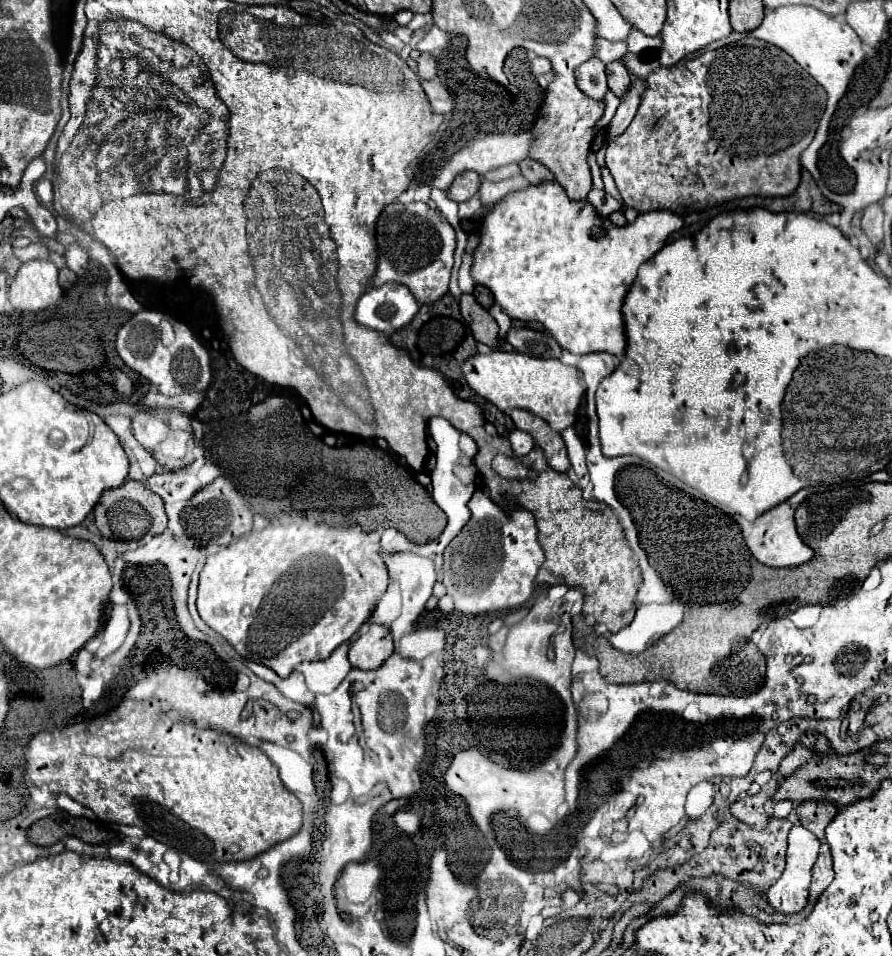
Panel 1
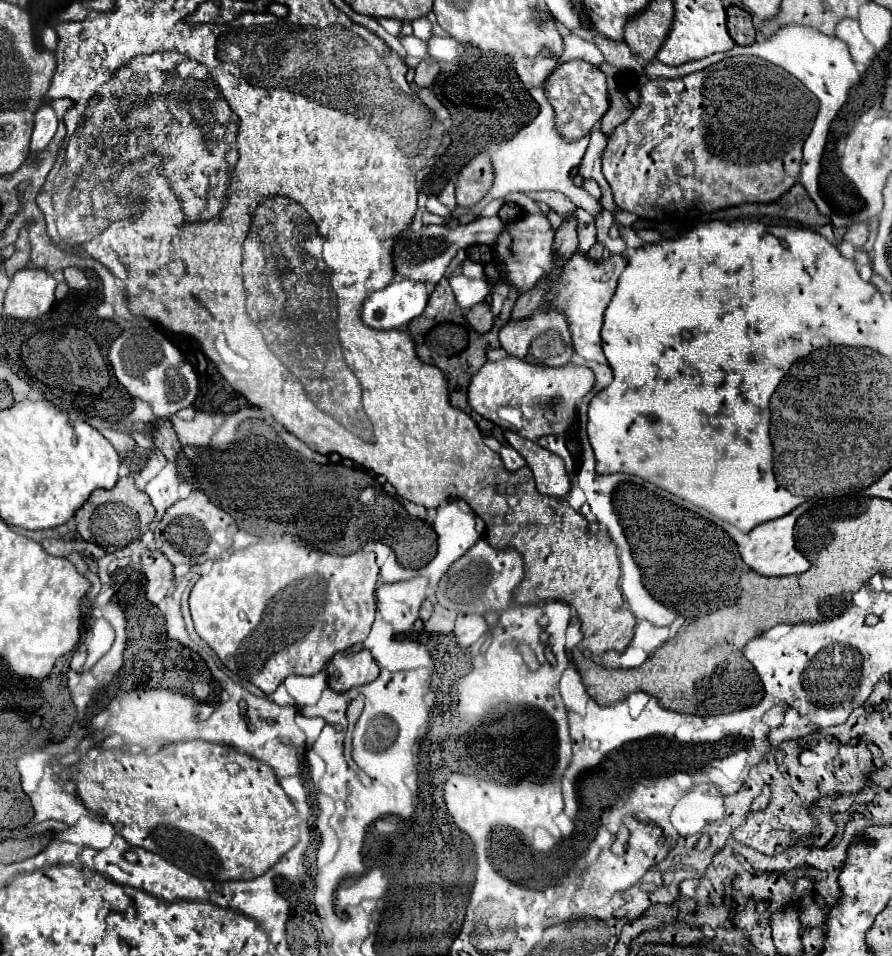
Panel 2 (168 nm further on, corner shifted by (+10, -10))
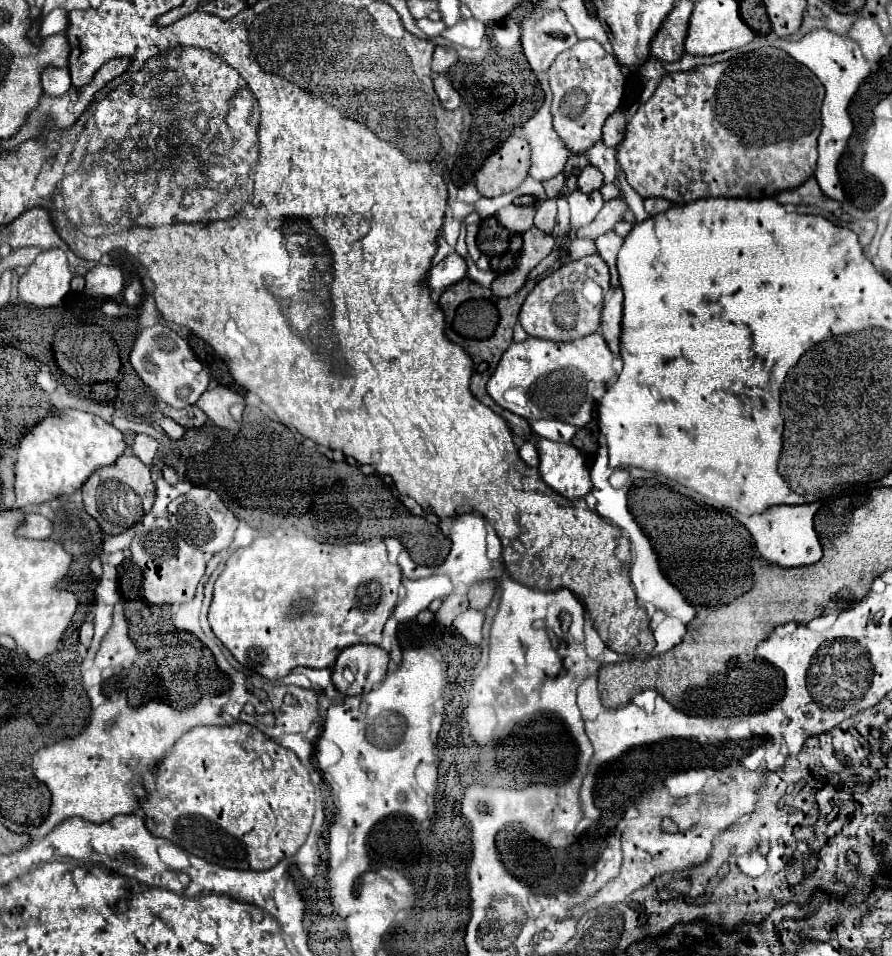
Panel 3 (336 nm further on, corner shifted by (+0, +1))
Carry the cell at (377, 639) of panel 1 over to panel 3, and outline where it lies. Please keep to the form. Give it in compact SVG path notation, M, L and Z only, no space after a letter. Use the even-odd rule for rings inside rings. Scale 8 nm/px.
M350 645L346 647L334 665L332 681L338 691L346 695L368 693L376 683L380 683L388 671L388 653L378 645ZM344 667L354 673L354 683L348 683L342 677Z

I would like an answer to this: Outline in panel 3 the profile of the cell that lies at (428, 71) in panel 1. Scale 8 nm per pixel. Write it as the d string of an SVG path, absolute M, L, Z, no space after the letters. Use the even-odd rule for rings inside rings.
M436 47L434 57L432 57L432 71L434 73L444 73L456 61L458 61L458 55L456 55L456 51L452 47Z

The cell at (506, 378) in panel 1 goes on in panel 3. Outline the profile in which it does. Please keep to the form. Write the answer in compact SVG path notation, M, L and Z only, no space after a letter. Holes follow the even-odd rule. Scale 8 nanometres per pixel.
M594 333L590 337L582 337L572 343L554 343L554 341L542 341L542 339L528 337L522 343L512 343L504 351L498 367L494 369L494 373L490 375L490 379L486 383L486 391L500 407L504 407L504 409L512 411L514 415L520 415L528 421L556 419L556 421L570 423L574 427L584 427L592 419L592 411L594 411L592 391L596 387L606 387L614 381L612 361L614 361L614 355L610 353L604 337L598 333Z

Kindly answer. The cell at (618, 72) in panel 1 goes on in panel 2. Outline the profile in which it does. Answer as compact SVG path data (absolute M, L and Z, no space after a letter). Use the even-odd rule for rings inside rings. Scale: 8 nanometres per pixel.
M614 90L612 96L610 96L610 108L608 108L608 112L604 114L604 118L600 122L600 130L606 136L610 136L612 130L616 126L620 126L624 120L628 120L630 114L632 114L632 104L628 102L626 94L620 92L620 90Z

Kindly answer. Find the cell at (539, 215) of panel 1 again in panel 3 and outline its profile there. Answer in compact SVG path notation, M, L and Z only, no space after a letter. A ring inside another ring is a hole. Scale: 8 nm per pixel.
M612 287L608 297L604 299L602 307L602 321L600 321L600 331L610 347L610 351L620 357L618 349L618 339L620 339L620 319L622 319L622 289Z

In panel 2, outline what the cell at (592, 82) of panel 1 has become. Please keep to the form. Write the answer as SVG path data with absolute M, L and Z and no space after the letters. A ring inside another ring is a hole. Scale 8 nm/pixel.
M570 60L570 62L556 66L542 88L546 92L548 102L554 108L556 130L568 142L580 140L580 136L590 134L594 124L604 116L604 112L608 110L608 104L610 104L606 74L598 66L594 66L586 60Z

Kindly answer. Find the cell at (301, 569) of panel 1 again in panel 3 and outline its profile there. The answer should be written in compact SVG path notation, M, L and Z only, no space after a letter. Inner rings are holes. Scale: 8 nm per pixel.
M260 535L252 541L250 547L236 549L232 557L226 561L222 575L214 583L214 595L212 595L212 603L208 611L208 621L214 635L228 647L228 651L234 655L238 663L260 673L266 679L278 679L278 677L286 677L294 667L312 667L312 669L330 667L336 663L336 657L340 655L340 651L348 645L354 645L354 643L378 645L382 639L382 627L392 615L392 609L398 601L398 589L400 589L400 567L388 561L386 545L382 539L370 539L364 543L348 543L348 545L328 545L328 543L318 543L316 539L308 535Z

